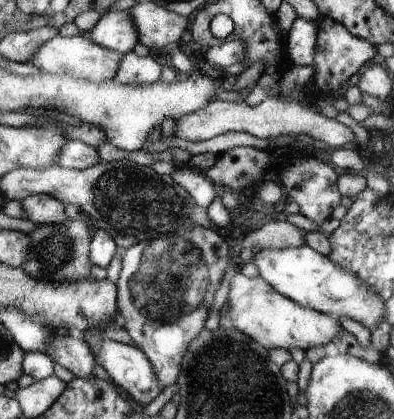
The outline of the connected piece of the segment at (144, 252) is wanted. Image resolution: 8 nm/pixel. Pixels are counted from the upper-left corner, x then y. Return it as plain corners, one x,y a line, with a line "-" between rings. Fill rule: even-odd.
201,225
177,230
153,241
141,241
129,247
122,256
120,277
114,282
118,285
118,304
121,305
118,324
129,333
134,346
141,350
153,365
153,372
161,389
178,382
183,355
204,329
213,302
213,292
219,288
227,268
229,250
225,240
213,230
203,230

